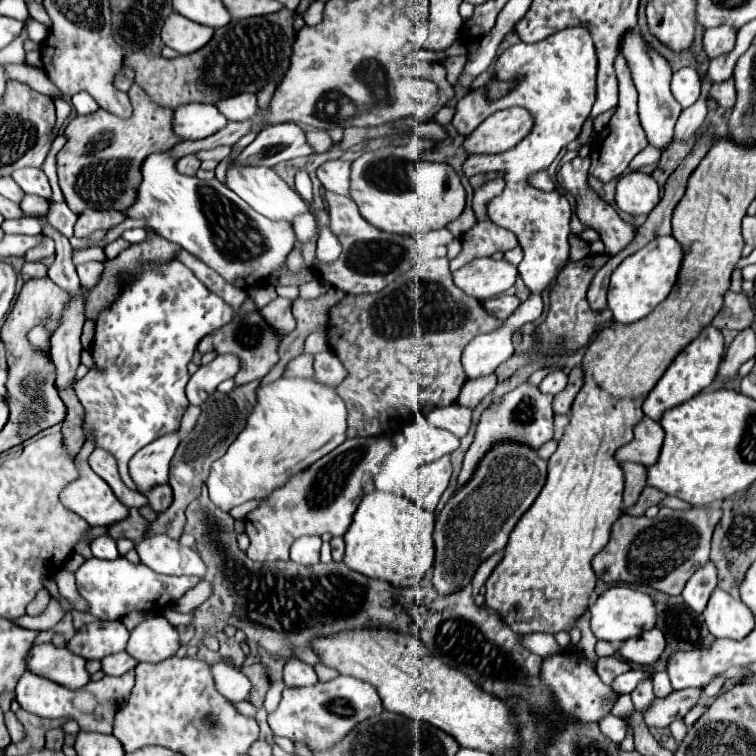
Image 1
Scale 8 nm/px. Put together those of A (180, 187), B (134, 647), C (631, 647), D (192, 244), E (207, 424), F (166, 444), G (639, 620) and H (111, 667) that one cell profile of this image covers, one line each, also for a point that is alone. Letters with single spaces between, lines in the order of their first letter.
A D
B
C
E
F
G
H

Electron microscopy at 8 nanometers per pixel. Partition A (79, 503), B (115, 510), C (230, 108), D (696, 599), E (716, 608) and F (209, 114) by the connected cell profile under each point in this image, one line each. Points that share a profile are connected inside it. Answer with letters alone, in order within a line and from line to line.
A B
C
D
E
F

